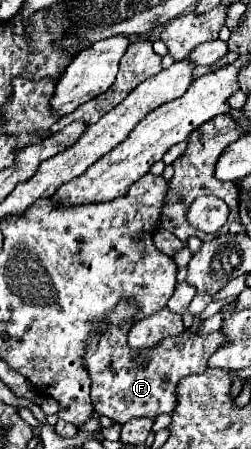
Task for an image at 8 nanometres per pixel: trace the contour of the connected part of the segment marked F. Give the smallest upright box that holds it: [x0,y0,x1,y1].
[82,298,226,424]

